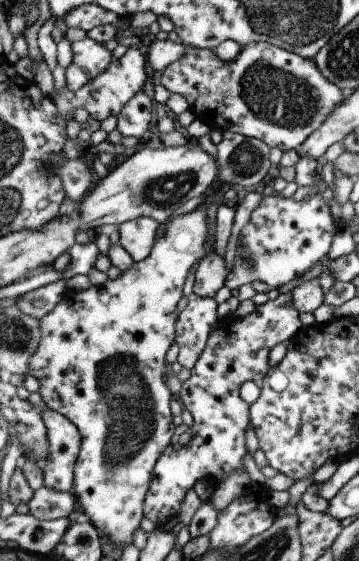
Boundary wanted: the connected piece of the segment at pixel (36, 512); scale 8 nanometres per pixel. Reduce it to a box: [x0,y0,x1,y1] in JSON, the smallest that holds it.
[28,485,79,521]

